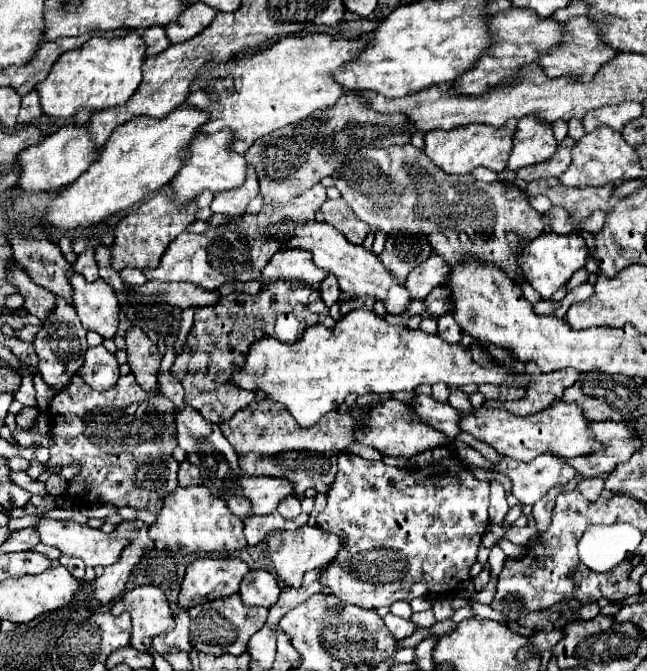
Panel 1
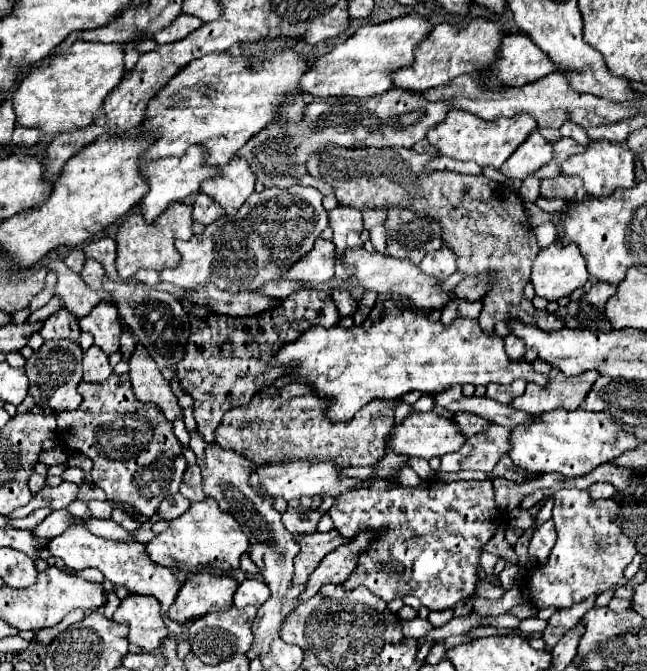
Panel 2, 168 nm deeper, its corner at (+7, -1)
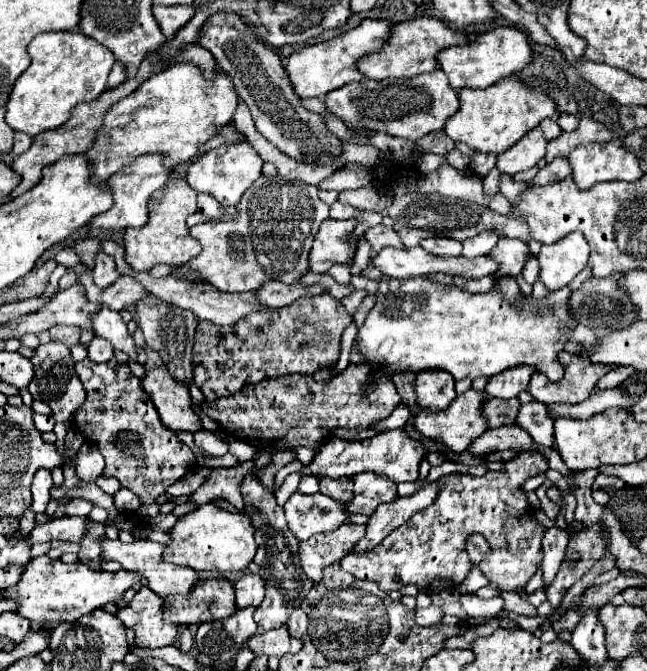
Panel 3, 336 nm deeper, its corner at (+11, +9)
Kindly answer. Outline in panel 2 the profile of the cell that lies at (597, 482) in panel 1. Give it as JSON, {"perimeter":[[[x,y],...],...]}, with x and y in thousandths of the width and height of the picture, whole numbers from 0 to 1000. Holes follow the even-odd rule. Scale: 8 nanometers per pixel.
{"perimeter":[[[934,718],[915,721],[909,733],[912,733],[915,742],[949,742],[955,736],[955,730],[946,721],[934,721]]]}

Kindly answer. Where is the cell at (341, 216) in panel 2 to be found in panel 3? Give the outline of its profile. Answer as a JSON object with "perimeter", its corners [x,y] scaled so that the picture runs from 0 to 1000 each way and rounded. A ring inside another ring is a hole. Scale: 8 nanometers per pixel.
{"perimeter":[[[522,393],[510,399],[510,408],[526,423],[541,423],[541,393]]]}

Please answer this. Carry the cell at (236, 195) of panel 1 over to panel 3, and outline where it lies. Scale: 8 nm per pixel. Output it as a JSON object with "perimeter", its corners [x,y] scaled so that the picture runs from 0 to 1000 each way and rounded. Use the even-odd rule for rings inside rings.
{"perimeter":[[[383,212],[346,215],[346,218],[337,218],[312,232],[306,232],[297,241],[297,247],[291,250],[287,271],[303,286],[321,286],[334,298],[340,298],[340,304],[346,304],[346,307],[365,307],[371,301],[371,292],[377,289],[377,283],[386,280],[393,274],[393,268],[402,262],[405,244],[408,244],[405,235],[396,230],[396,224]]]}

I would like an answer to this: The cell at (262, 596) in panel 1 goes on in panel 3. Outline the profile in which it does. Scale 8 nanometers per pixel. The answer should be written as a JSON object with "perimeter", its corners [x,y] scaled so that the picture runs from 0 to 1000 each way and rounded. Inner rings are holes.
{"perimeter":[[[380,852],[362,870],[362,882],[365,882],[365,903],[368,906],[399,903],[408,894],[408,864],[399,855]]]}

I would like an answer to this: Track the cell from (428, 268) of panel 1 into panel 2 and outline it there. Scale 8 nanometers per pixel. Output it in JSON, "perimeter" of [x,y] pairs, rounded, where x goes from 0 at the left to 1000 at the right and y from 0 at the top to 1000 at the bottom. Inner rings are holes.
{"perimeter":[[[692,370],[662,376],[649,390],[649,402],[677,417],[689,417],[696,408],[705,405],[705,379],[699,379],[699,373]]]}

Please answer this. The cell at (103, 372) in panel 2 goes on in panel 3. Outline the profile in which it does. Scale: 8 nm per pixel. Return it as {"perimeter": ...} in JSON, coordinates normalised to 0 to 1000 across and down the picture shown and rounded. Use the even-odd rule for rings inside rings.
{"perimeter":[[[145,501],[145,507],[133,519],[136,519],[136,537],[151,539],[151,542],[167,539],[176,531],[173,513],[167,513],[167,507],[161,507],[155,501]]]}

